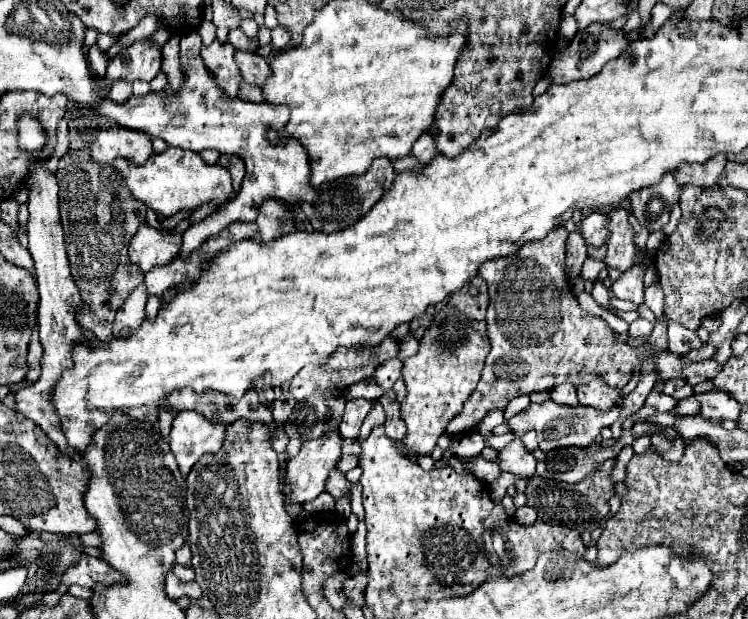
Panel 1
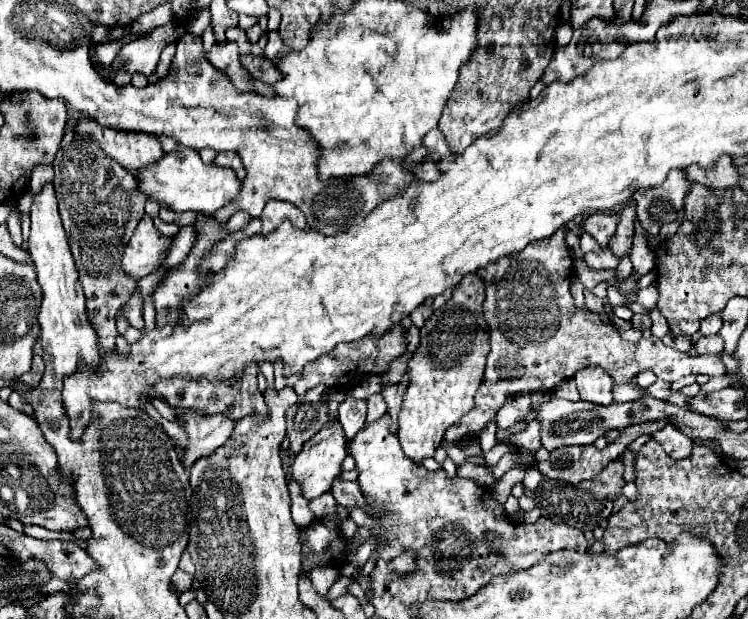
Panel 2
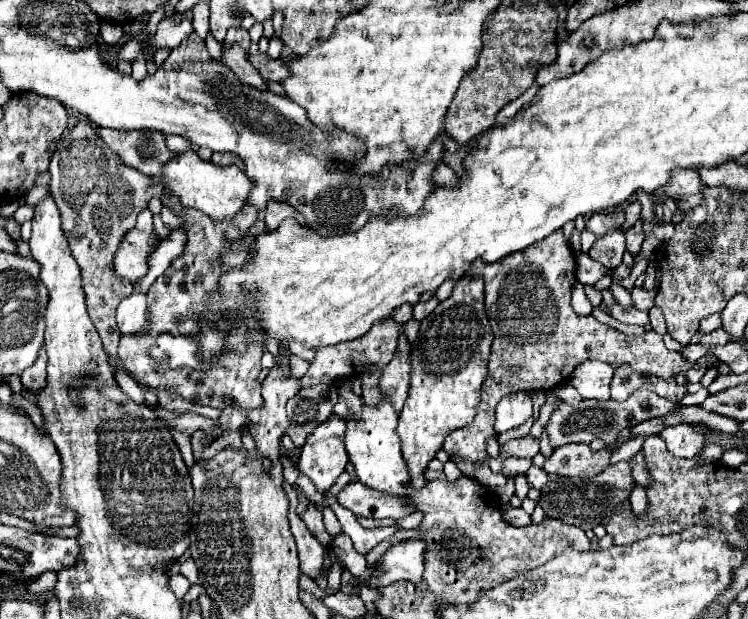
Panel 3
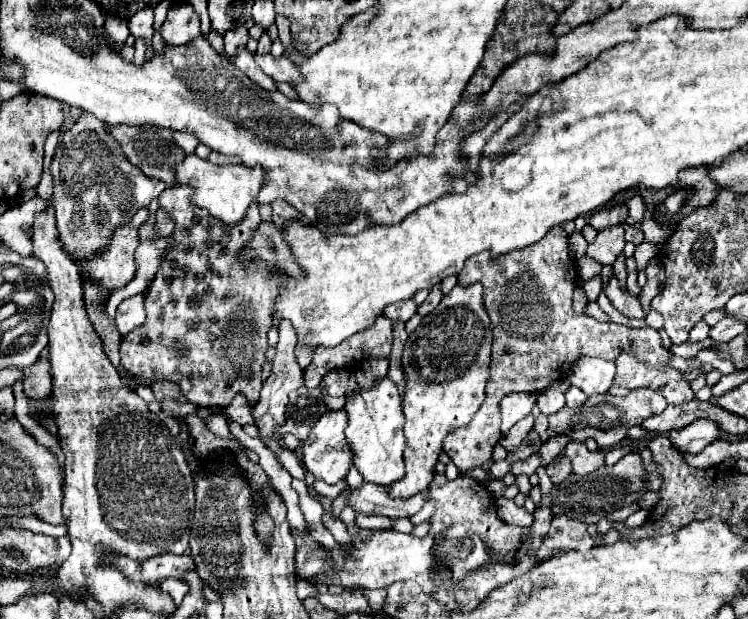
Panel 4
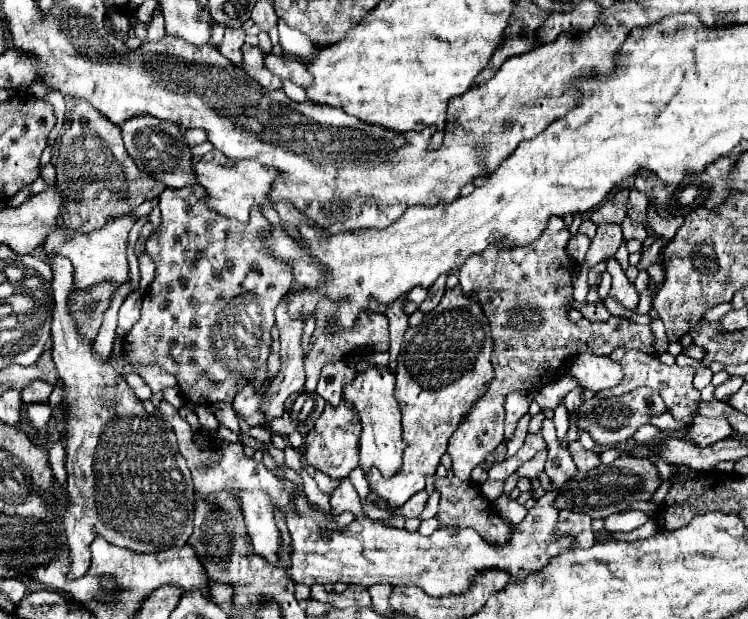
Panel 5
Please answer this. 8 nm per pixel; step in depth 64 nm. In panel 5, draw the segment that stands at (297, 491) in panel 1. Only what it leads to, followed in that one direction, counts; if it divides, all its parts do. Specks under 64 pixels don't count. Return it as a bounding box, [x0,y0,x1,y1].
[306,402,360,480]

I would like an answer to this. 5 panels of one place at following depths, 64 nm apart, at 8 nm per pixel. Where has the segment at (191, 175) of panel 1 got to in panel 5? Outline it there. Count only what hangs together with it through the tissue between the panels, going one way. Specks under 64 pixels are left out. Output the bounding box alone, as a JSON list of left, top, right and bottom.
[192,160,276,222]

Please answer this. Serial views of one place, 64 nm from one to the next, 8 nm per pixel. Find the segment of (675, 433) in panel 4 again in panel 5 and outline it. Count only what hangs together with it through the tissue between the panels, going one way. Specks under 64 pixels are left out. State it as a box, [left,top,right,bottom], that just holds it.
[684,416,732,448]

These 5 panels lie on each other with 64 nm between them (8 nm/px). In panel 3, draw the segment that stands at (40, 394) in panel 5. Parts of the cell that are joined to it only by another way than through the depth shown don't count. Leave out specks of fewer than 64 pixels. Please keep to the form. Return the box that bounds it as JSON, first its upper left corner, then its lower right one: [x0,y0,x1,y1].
[20,348,46,392]

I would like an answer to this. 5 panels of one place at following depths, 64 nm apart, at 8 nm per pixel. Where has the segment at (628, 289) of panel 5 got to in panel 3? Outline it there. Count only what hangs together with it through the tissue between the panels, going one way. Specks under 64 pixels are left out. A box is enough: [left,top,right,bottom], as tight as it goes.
[602,290,650,328]

